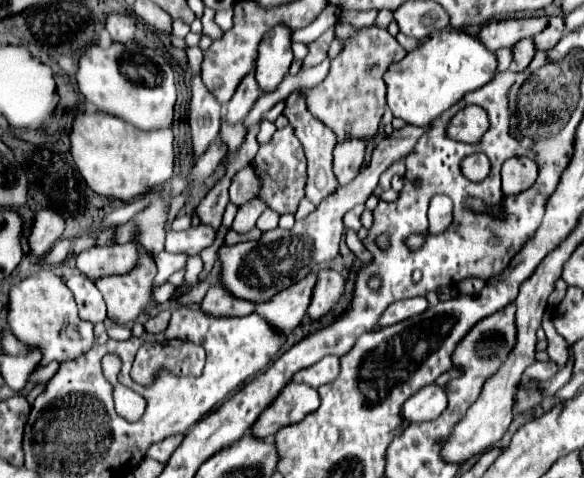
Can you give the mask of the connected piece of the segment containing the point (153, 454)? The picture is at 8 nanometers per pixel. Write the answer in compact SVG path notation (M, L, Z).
M178 436L178 438L166 438L166 440L150 446L150 450L146 452L146 456L152 458L152 460L158 460L158 462L168 462L168 458L180 446L180 442L182 442L182 436Z

